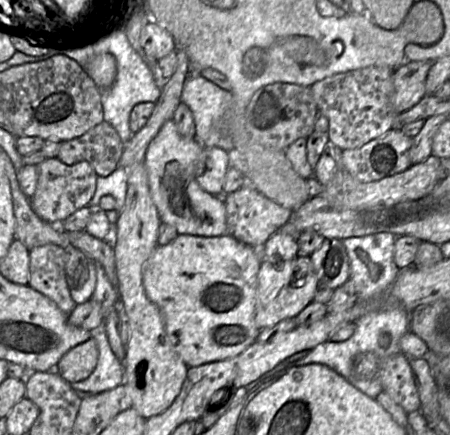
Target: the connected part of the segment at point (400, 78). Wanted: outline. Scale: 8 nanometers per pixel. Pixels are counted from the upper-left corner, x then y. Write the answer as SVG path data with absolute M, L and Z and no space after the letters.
M430 60L407 62L394 71L391 104L396 113L411 108L426 95L425 82L434 62Z

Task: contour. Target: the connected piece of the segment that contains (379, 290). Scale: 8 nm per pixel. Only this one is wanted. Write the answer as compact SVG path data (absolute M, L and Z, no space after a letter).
M380 232L345 238L342 243L349 258L350 279L356 287L358 299L370 299L386 294L400 271L394 262L395 235Z

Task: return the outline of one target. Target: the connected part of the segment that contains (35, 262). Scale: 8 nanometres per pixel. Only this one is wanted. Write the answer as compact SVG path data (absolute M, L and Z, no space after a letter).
M45 244L29 250L28 285L51 299L65 314L76 307L65 274L67 253L64 247Z

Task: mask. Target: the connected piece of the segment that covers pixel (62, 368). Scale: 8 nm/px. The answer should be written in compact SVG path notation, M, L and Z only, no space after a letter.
M93 338L68 350L59 360L57 372L69 383L87 378L98 361L98 347Z

